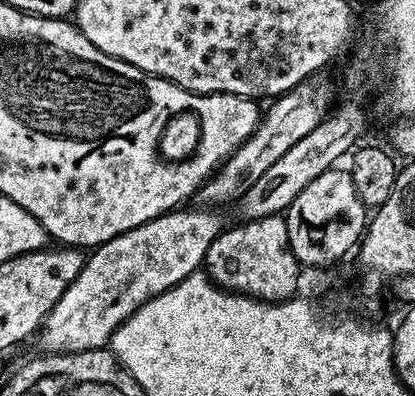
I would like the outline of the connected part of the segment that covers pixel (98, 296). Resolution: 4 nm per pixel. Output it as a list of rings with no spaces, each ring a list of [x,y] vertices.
[[[175,208],[167,210],[158,218],[148,220],[112,240],[93,247],[94,254],[82,263],[80,276],[68,284],[64,296],[56,300],[56,308],[42,323],[36,342],[42,345],[43,351],[51,354],[65,354],[72,350],[97,350],[105,347],[113,339],[119,324],[128,320],[145,304],[149,298],[160,296],[168,288],[180,284],[188,275],[195,273],[205,263],[206,253],[212,240],[221,234],[224,223],[217,209],[201,208],[202,210],[186,210]]]

